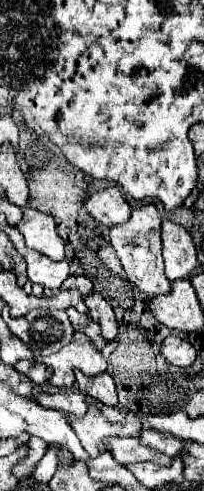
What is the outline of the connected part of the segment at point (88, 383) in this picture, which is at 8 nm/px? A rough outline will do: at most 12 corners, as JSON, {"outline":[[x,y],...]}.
{"outline":[[78,370],[78,390],[108,406],[118,404],[108,372],[86,376]]}

